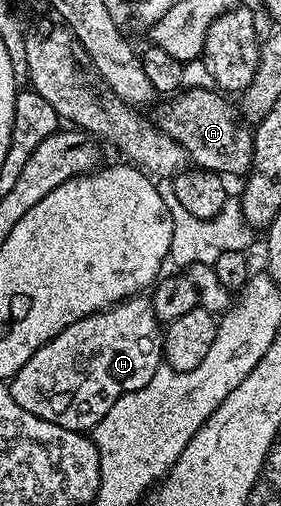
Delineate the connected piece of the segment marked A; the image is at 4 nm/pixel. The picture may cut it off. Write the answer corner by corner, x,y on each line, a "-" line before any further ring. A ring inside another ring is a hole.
213,87
182,90
168,100
169,107
158,113
155,123
160,131
183,145
190,160
200,170
213,171
222,177
245,177
253,170
253,131
243,122
234,104
232,107
224,98
228,99

